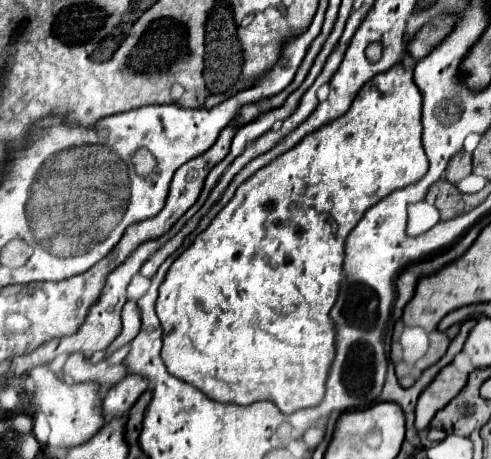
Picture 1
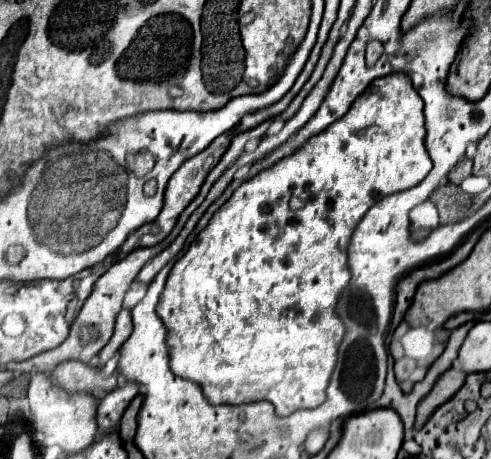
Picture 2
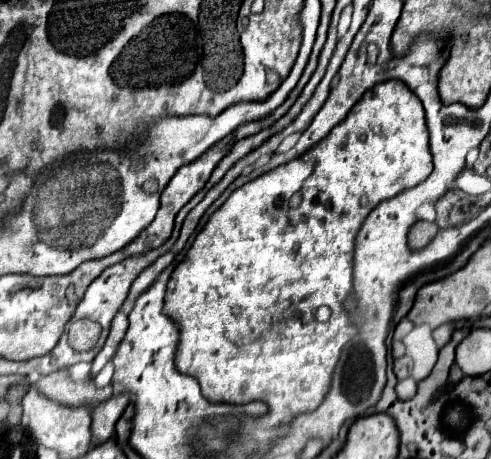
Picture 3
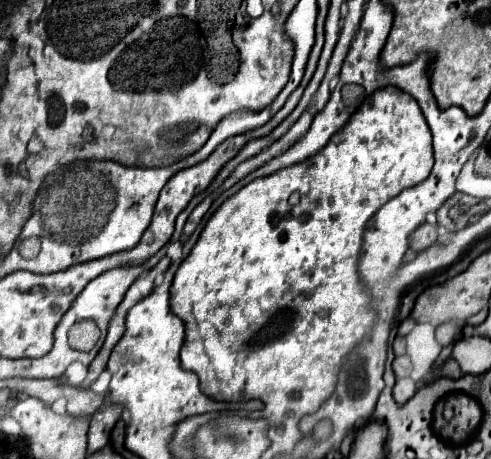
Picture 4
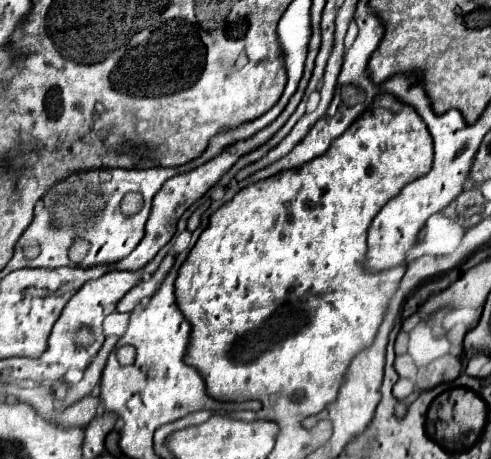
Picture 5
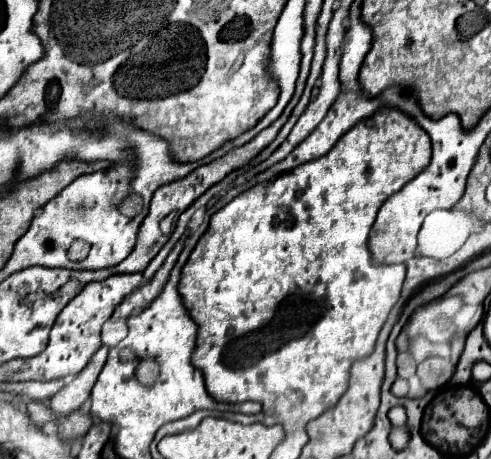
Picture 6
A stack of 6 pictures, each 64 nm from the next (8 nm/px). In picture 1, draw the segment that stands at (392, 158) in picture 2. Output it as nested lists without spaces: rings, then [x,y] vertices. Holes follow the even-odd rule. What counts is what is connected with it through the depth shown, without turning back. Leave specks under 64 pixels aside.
[[[404,64],[392,66],[392,70],[380,72],[374,76],[374,80],[368,80],[358,96],[354,98],[352,106],[346,114],[336,118],[334,122],[324,124],[322,128],[308,134],[300,144],[296,144],[292,150],[288,150],[284,156],[278,156],[268,166],[260,168],[256,174],[252,174],[240,188],[236,190],[234,198],[228,202],[228,206],[212,220],[212,224],[196,236],[192,246],[188,246],[170,266],[164,282],[160,284],[160,296],[156,302],[156,314],[162,322],[162,360],[166,364],[166,370],[174,374],[176,378],[196,386],[206,396],[218,402],[232,402],[232,404],[252,404],[260,400],[274,402],[284,414],[292,414],[300,408],[318,406],[324,398],[324,384],[328,378],[328,370],[334,360],[334,324],[330,318],[330,308],[336,302],[338,286],[344,280],[342,260],[344,260],[344,242],[350,230],[360,222],[364,212],[372,208],[378,200],[388,196],[390,192],[410,186],[418,182],[428,172],[428,160],[422,148],[422,96],[412,80],[412,68],[404,68]]]

